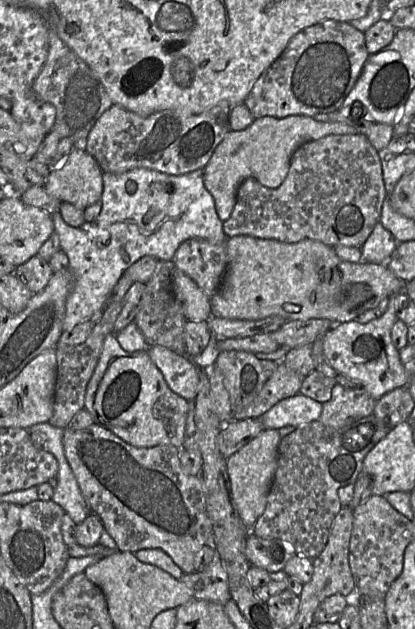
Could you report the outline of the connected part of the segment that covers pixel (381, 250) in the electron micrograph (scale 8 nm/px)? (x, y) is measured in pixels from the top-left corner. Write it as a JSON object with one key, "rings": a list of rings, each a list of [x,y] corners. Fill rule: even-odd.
{"rings":[[[378,222],[366,242],[361,247],[361,262],[387,265],[387,261],[397,248],[398,242]]]}

